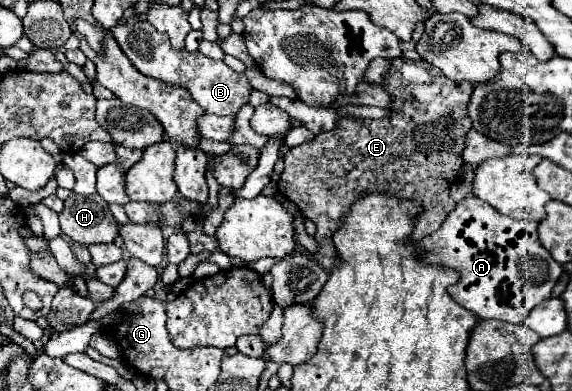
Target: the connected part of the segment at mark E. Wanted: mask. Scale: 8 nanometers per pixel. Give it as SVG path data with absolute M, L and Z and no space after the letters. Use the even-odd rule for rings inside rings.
M404 57L390 61L390 69L384 75L380 85L392 97L392 103L388 105L392 115L384 119L342 117L338 119L336 129L322 131L314 137L314 141L292 147L284 155L284 171L278 181L278 191L284 197L288 197L292 203L296 203L296 207L306 219L312 219L316 223L314 239L318 243L318 251L314 257L324 269L332 269L336 263L334 259L336 249L332 243L332 235L340 225L340 217L348 213L350 205L358 201L364 193L392 193L402 199L420 201L426 209L414 223L414 235L412 235L414 243L434 233L444 223L448 213L456 207L456 203L450 197L450 187L452 187L452 181L460 177L460 171L464 165L462 151L466 149L466 133L472 129L472 121L468 117L472 85L466 81L454 83L446 79L438 67L422 59L406 61Z

